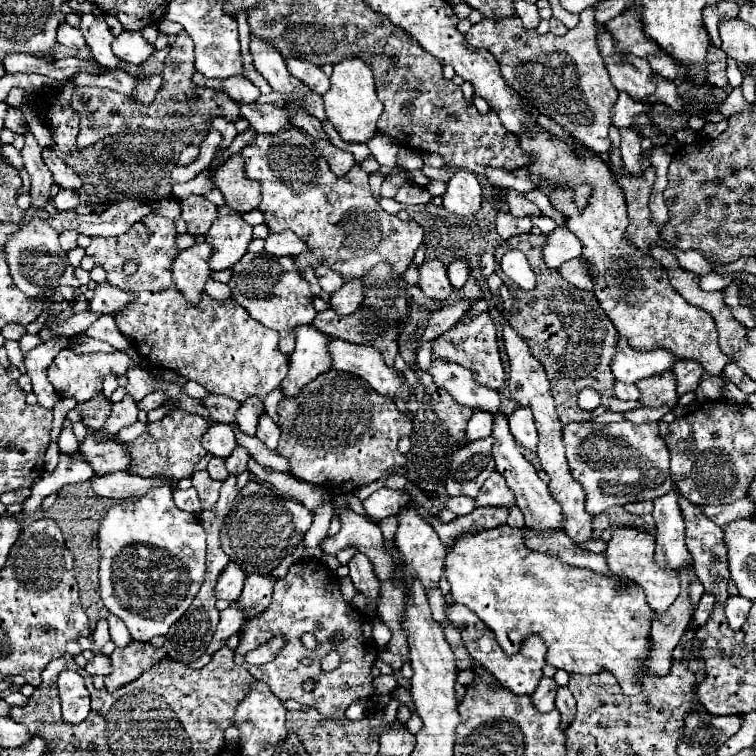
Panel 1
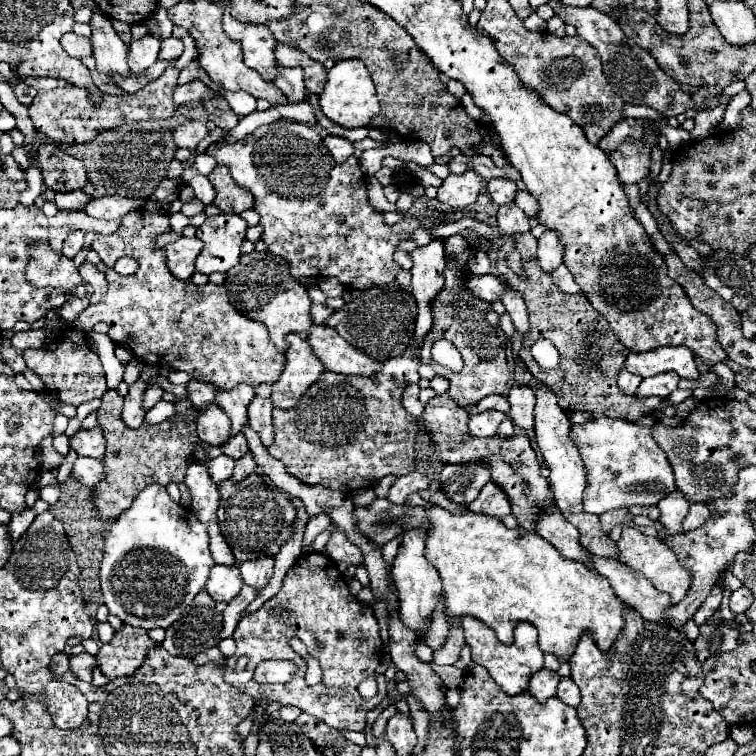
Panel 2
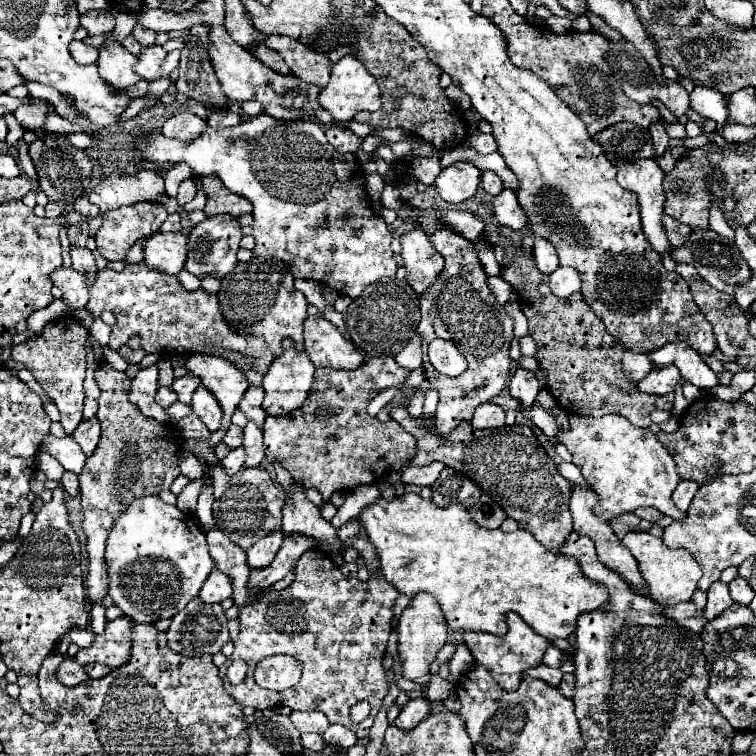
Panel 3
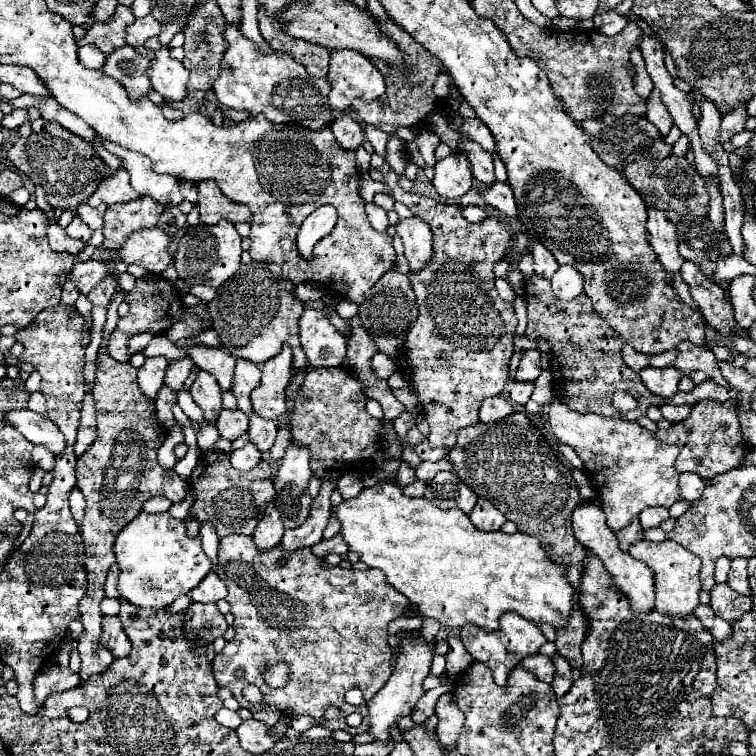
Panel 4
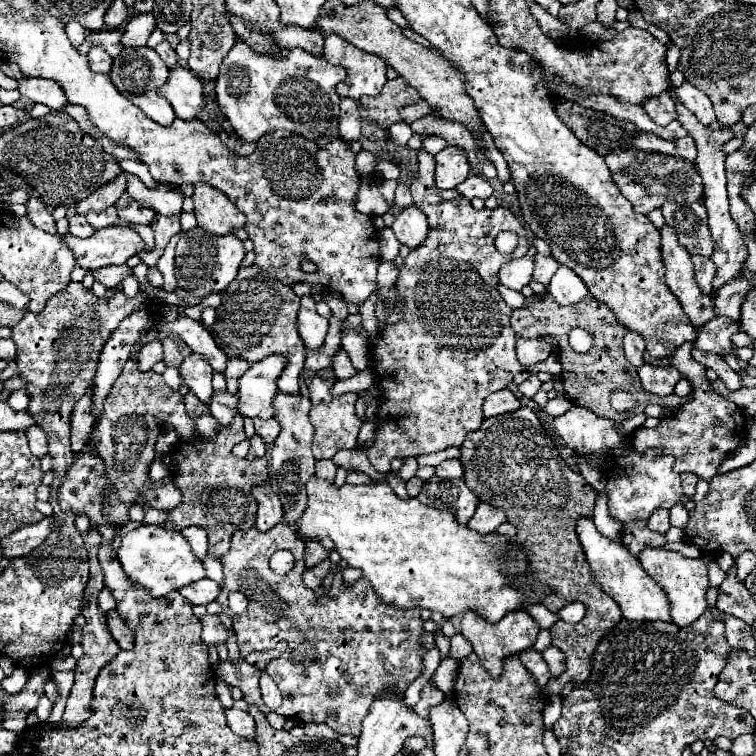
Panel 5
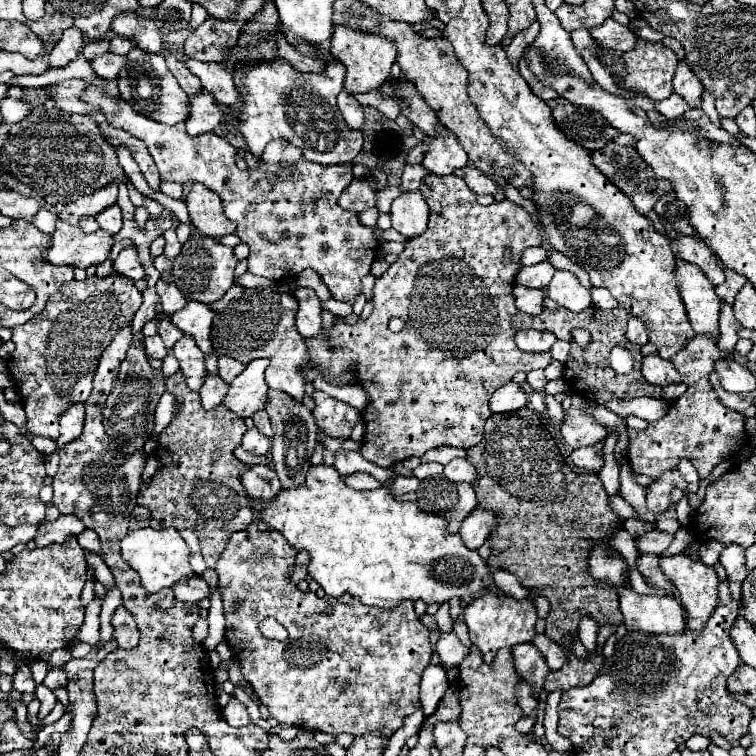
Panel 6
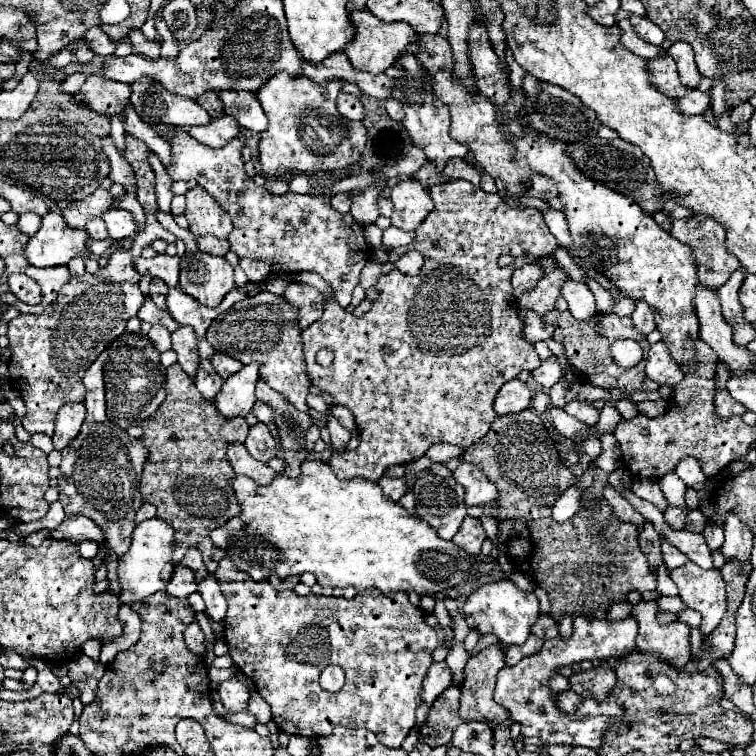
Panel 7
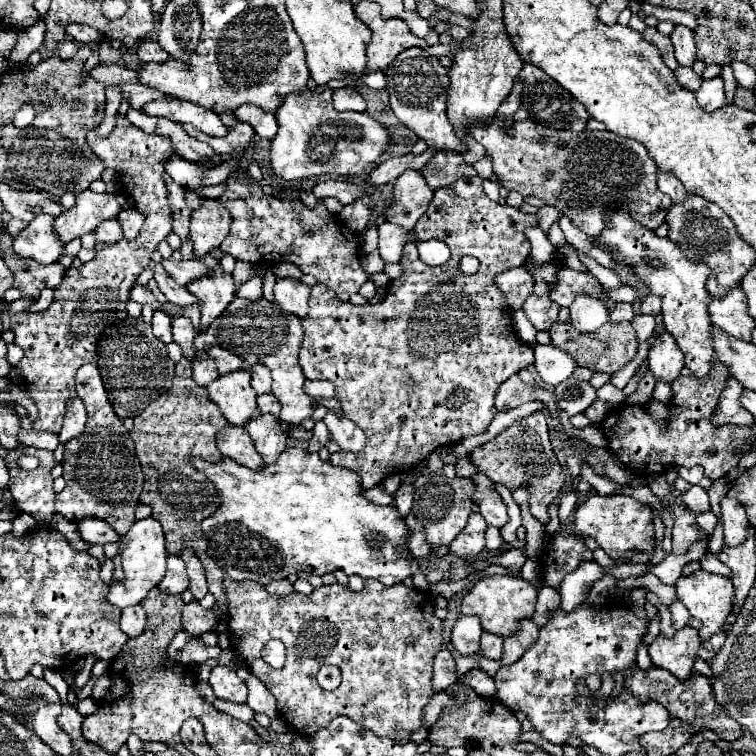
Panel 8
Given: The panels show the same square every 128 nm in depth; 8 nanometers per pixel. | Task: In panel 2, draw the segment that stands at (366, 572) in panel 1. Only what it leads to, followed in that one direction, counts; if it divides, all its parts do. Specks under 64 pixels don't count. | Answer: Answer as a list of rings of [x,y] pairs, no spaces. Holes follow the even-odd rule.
[[[334,526],[334,532],[330,534],[330,540],[326,544],[326,552],[336,562],[348,562],[348,564],[364,564],[364,558],[360,554],[360,548],[352,542],[348,542],[348,536]]]

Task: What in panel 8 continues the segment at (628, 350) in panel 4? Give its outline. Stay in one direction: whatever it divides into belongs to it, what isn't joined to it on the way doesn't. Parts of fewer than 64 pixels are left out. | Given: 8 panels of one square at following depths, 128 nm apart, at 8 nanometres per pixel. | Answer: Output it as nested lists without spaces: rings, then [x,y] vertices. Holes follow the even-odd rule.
[[[648,294],[648,296],[642,300],[640,310],[642,310],[644,314],[658,314],[658,312],[660,312],[660,298],[656,298],[654,294]]]

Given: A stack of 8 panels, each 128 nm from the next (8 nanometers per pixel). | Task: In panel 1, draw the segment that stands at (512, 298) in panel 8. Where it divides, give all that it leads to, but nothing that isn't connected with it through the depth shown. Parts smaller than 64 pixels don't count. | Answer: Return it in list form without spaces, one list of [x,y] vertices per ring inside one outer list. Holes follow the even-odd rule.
[[[556,228],[546,236],[546,244],[542,246],[542,258],[550,268],[558,268],[562,262],[578,258],[580,250],[580,240],[568,228]]]

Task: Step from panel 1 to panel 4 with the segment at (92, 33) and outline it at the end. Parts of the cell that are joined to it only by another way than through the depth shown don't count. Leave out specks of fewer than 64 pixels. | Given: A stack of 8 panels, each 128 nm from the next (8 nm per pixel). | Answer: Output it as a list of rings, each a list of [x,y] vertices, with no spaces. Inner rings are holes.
[[[122,46],[106,56],[106,64],[102,70],[126,88],[132,102],[140,102],[152,92],[148,66],[150,60],[146,56],[138,54],[132,46]]]

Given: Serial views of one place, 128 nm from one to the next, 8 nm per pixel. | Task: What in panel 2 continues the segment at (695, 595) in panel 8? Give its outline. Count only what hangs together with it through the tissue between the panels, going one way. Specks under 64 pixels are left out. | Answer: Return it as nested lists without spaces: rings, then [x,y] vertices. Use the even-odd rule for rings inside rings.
[[[624,528],[622,532],[622,538],[618,540],[618,550],[620,550],[620,562],[642,572],[660,592],[666,592],[670,594],[672,602],[678,604],[690,590],[690,584],[692,584],[692,574],[690,570],[684,570],[676,558],[676,554],[664,546],[662,540],[658,538],[648,538],[644,536],[640,530],[636,528]]]

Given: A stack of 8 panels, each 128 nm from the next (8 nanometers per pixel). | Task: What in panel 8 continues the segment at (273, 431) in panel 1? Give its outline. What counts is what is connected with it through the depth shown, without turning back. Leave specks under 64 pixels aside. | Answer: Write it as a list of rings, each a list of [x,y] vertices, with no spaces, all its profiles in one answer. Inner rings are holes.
[[[212,346],[208,350],[208,354],[216,360],[216,368],[218,368],[220,374],[228,374],[228,372],[244,368],[244,360],[240,356],[236,356],[236,354],[232,354],[230,350],[222,348],[222,346]]]

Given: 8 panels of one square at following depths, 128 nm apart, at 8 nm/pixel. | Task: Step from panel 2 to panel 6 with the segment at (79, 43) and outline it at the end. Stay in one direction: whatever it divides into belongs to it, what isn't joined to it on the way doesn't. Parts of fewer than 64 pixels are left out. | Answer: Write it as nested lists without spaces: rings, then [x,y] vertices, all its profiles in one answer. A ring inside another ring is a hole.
[[[102,54],[102,56],[96,56],[92,60],[92,68],[96,70],[98,76],[102,78],[108,78],[108,80],[116,80],[120,70],[124,68],[124,62],[128,62],[126,56],[116,56],[116,54]]]

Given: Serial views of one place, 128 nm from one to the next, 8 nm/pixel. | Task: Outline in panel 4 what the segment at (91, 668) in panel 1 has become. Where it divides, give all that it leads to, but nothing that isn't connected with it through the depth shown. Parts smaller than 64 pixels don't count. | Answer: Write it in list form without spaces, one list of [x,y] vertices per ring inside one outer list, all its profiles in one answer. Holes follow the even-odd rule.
[[[48,666],[48,668],[42,668],[34,678],[34,696],[38,704],[44,704],[48,694],[64,692],[64,690],[76,688],[78,684],[80,684],[80,676],[70,668]]]

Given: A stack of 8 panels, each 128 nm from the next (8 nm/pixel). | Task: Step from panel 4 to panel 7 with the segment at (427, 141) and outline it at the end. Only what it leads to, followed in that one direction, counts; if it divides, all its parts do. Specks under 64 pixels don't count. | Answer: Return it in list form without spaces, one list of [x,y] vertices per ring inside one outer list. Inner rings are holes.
[[[468,180],[436,184],[430,188],[430,196],[434,200],[434,210],[416,228],[416,240],[388,252],[390,262],[396,262],[402,254],[418,250],[424,256],[420,274],[406,276],[394,268],[390,274],[382,276],[376,284],[380,298],[370,312],[360,318],[344,312],[336,298],[328,296],[324,298],[320,320],[302,330],[310,382],[328,392],[336,406],[346,406],[354,414],[358,426],[360,444],[352,452],[354,456],[332,456],[328,462],[342,480],[364,478],[378,482],[388,466],[408,464],[424,456],[426,450],[438,442],[468,448],[490,430],[490,424],[496,418],[492,404],[502,384],[516,378],[522,370],[530,372],[540,366],[534,346],[524,342],[524,336],[520,334],[522,322],[518,318],[510,276],[538,256],[554,252],[558,242],[550,234],[542,212],[536,208],[508,208],[498,194],[488,194]],[[502,254],[514,256],[514,262],[506,268],[496,264]],[[324,348],[334,352],[330,366],[320,366],[316,362],[316,354]]]

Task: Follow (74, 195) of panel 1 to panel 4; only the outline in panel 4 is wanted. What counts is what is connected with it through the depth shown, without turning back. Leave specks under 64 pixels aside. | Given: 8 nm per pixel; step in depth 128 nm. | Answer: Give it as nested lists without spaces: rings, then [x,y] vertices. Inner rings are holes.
[[[82,204],[82,206],[78,208],[78,216],[80,216],[92,230],[102,228],[102,224],[104,224],[104,212],[106,212],[106,206],[92,208],[92,206],[88,206],[88,204]]]

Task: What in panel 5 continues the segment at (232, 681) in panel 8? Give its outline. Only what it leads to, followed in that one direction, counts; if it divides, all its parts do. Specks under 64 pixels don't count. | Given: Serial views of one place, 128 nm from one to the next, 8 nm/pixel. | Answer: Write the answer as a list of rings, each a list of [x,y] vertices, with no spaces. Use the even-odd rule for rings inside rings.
[[[226,710],[226,720],[228,720],[228,726],[232,732],[236,732],[238,736],[244,736],[244,738],[254,738],[254,720],[248,712],[242,712],[242,710]]]

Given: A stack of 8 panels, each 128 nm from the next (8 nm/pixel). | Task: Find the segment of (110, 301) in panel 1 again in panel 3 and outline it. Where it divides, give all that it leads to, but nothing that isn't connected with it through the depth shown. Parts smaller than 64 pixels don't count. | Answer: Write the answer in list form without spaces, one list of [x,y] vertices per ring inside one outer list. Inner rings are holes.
[[[72,246],[72,250],[70,250],[70,256],[72,256],[72,268],[74,270],[80,270],[80,272],[88,272],[90,276],[88,276],[88,286],[94,282],[94,278],[96,278],[96,272],[98,272],[98,268],[96,268],[96,264],[94,264],[94,256],[92,256],[92,252],[88,250],[88,248],[74,248]]]

